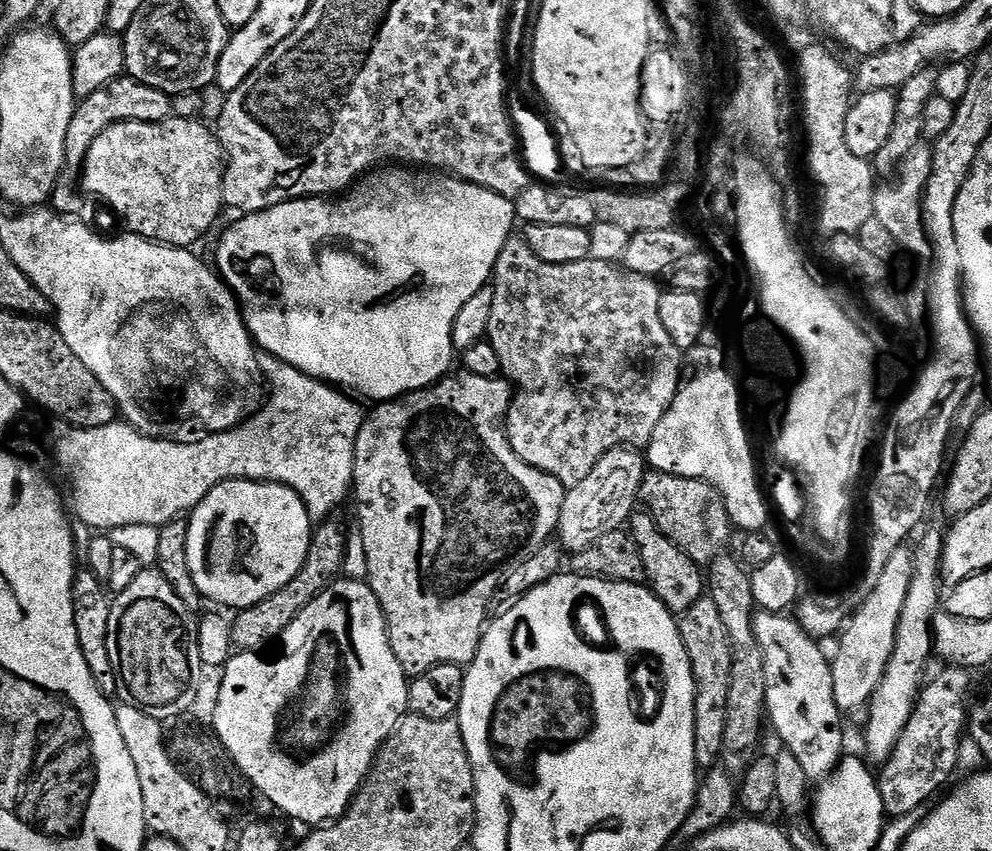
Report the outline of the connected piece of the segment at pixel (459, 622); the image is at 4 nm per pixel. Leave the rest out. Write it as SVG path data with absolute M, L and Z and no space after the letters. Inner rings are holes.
M463 370L456 371L442 380L437 380L428 388L420 388L417 392L407 392L394 400L377 403L373 407L376 409L372 413L370 411L367 413L356 439L352 486L354 500L356 496L356 516L360 519L358 530L362 534L362 546L366 546L366 562L368 563L366 583L374 590L384 611L388 641L394 650L394 658L398 658L405 676L409 678L421 676L423 672L439 664L461 666L471 664L478 654L480 639L486 631L486 621L490 616L492 600L496 593L503 589L505 578L522 562L526 562L530 554L534 554L542 545L553 539L560 521L560 511L566 491L564 484L558 482L558 478L522 462L518 454L514 454L505 429L502 427L508 415L508 407L512 404L513 385L500 376L482 378L478 374L470 374Z

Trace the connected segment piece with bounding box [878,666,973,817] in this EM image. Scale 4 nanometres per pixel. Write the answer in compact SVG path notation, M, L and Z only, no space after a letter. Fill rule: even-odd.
M948 666L945 667L942 674L931 677L921 687L914 710L910 714L910 722L906 722L906 730L902 730L902 734L898 738L898 746L894 746L890 758L878 772L882 806L889 817L910 814L914 810L927 805L927 800L952 775L957 775L956 763L958 762L959 742L966 735L966 725L970 715L970 701L973 699L972 676L973 673L969 669Z

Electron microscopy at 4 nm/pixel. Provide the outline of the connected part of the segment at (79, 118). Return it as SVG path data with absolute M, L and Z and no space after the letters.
M127 74L102 86L102 90L94 90L94 94L83 97L72 111L70 127L66 129L65 165L69 169L83 169L90 146L94 146L94 138L98 138L98 134L102 134L110 126L126 122L162 122L169 119L173 115L172 101L173 97L162 90L154 90L154 86L146 86Z

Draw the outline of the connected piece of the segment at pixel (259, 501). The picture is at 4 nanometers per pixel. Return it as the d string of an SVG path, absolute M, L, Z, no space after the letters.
M227 480L193 508L188 520L188 560L194 585L203 599L225 604L231 610L249 608L282 590L308 557L314 521L294 490L258 480Z

